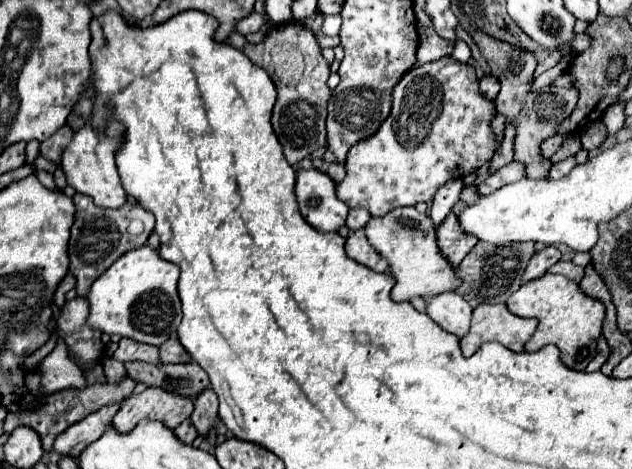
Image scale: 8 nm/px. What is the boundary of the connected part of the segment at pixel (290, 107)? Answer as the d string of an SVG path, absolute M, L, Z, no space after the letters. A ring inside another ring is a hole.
M294 23L274 25L260 45L246 45L244 53L252 63L260 65L270 75L274 85L278 87L278 101L272 111L272 125L274 125L280 145L284 147L284 157L288 159L290 165L296 167L304 157L308 157L320 147L326 147L326 105L330 99L330 89L326 81L330 75L330 65L324 61L322 51L314 39L314 33Z

